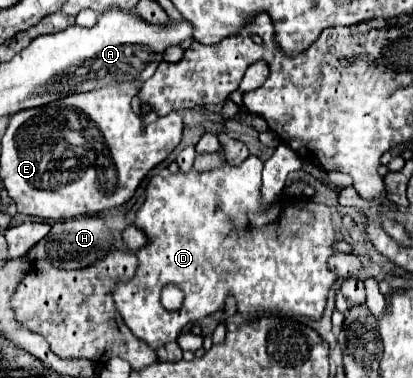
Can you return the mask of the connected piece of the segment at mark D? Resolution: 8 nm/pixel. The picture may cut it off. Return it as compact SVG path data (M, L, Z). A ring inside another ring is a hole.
M248 156L238 168L224 164L212 172L202 174L194 170L190 170L188 174L172 174L170 170L162 170L150 180L146 188L146 202L136 214L136 226L146 232L150 244L136 252L140 262L136 276L126 284L118 284L114 290L114 302L134 336L144 340L152 348L174 342L188 322L202 320L222 310L228 292L234 292L234 296L238 298L238 310L244 316L272 312L300 314L314 320L322 316L326 294L336 280L336 274L330 272L326 264L334 254L332 244L336 242L332 212L326 204L320 204L316 200L290 200L290 204L280 200L272 208L262 210L260 178L260 158ZM166 284L176 284L186 294L182 308L176 312L168 312L160 306L160 292Z

